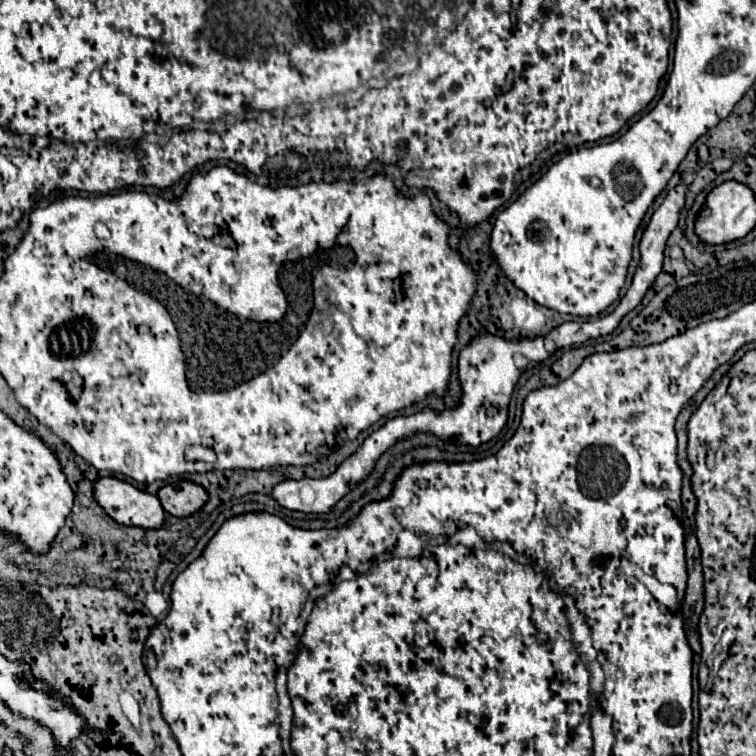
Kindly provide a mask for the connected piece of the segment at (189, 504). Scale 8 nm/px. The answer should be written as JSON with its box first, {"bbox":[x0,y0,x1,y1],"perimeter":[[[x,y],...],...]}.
{"bbox":[158,480,208,518],"perimeter":[[[184,480],[184,482],[174,482],[164,486],[158,492],[158,498],[168,514],[186,518],[198,512],[208,502],[208,492],[202,486]]]}

